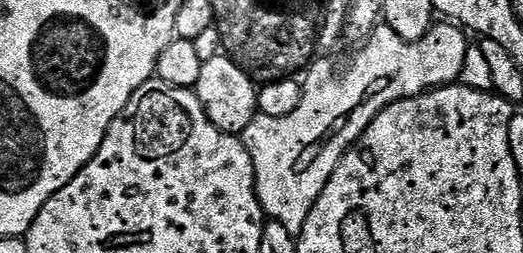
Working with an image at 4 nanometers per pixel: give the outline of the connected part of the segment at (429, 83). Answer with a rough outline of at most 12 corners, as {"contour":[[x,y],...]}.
{"contour":[[386,24],[338,74],[311,63],[289,116],[242,132],[264,215],[300,234],[389,104],[456,83],[458,25]]}

